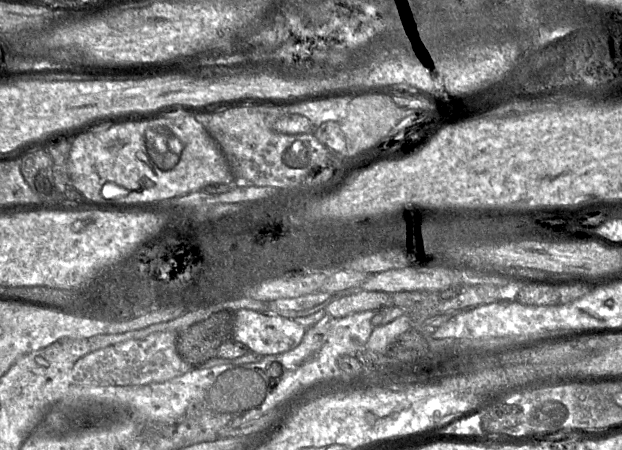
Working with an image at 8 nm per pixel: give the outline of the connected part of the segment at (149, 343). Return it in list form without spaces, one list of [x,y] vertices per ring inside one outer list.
[[[157,331],[144,338],[129,339],[106,348],[91,351],[73,367],[74,384],[80,385],[146,385],[160,383],[183,375],[194,366],[184,361],[175,349],[175,333]]]

